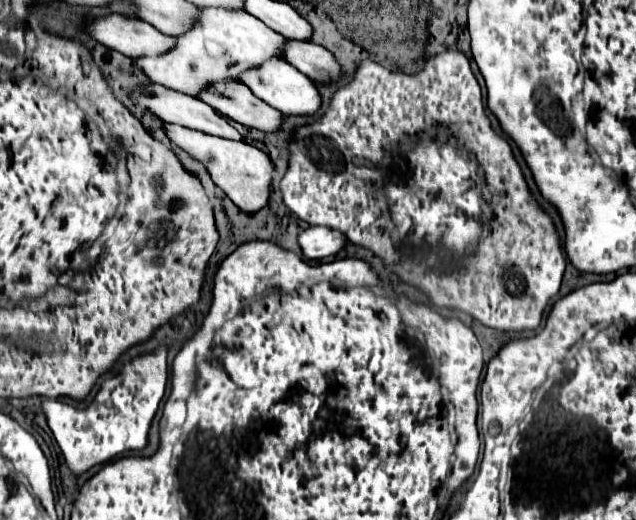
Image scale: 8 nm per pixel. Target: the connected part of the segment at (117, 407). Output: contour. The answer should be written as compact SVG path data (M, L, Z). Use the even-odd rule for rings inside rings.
M158 345L156 351L138 355L124 363L120 375L102 380L100 391L86 409L66 405L58 399L42 401L48 427L52 429L54 439L58 441L66 465L74 477L80 477L94 465L108 463L112 457L124 451L140 451L148 445L150 425L160 407L168 381L167 355L168 347Z

